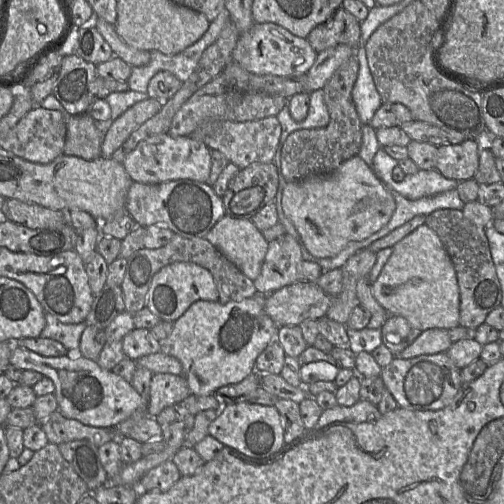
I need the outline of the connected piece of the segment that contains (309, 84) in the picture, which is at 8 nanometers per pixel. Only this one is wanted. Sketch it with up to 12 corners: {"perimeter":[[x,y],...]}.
{"perimeter":[[340,44],[317,53],[304,92],[323,89],[334,72],[355,56]]}

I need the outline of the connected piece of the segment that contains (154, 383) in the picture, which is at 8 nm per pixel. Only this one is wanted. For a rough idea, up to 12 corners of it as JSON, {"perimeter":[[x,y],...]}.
{"perimeter":[[153,374],[147,416],[190,394],[181,375]]}

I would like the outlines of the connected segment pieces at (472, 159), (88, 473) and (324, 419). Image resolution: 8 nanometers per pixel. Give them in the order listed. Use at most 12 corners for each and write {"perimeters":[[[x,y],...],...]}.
{"perimeters":[[[475,140],[442,145],[435,169],[447,179],[473,179]],[[88,440],[58,445],[89,491],[108,479],[98,447]],[[360,399],[352,406],[323,410],[315,427],[341,422],[371,422],[381,415]]]}

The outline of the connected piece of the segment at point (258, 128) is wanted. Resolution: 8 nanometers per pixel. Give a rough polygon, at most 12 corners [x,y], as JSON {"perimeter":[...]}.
{"perimeter":[[275,116],[222,121],[203,142],[240,169],[272,163]]}

